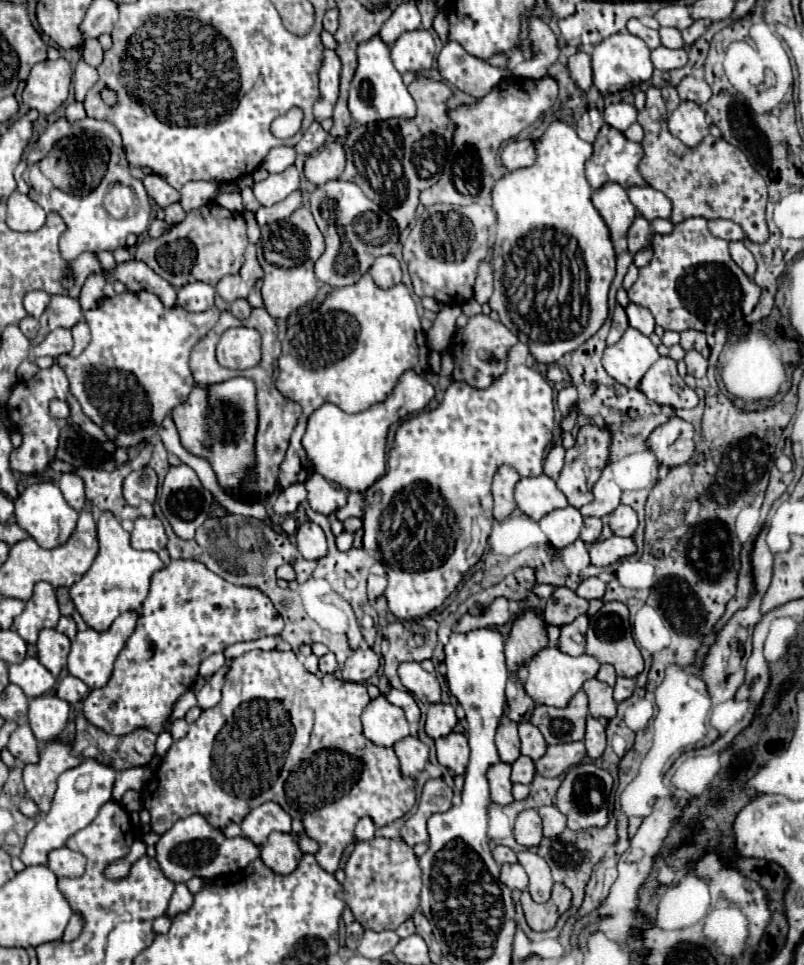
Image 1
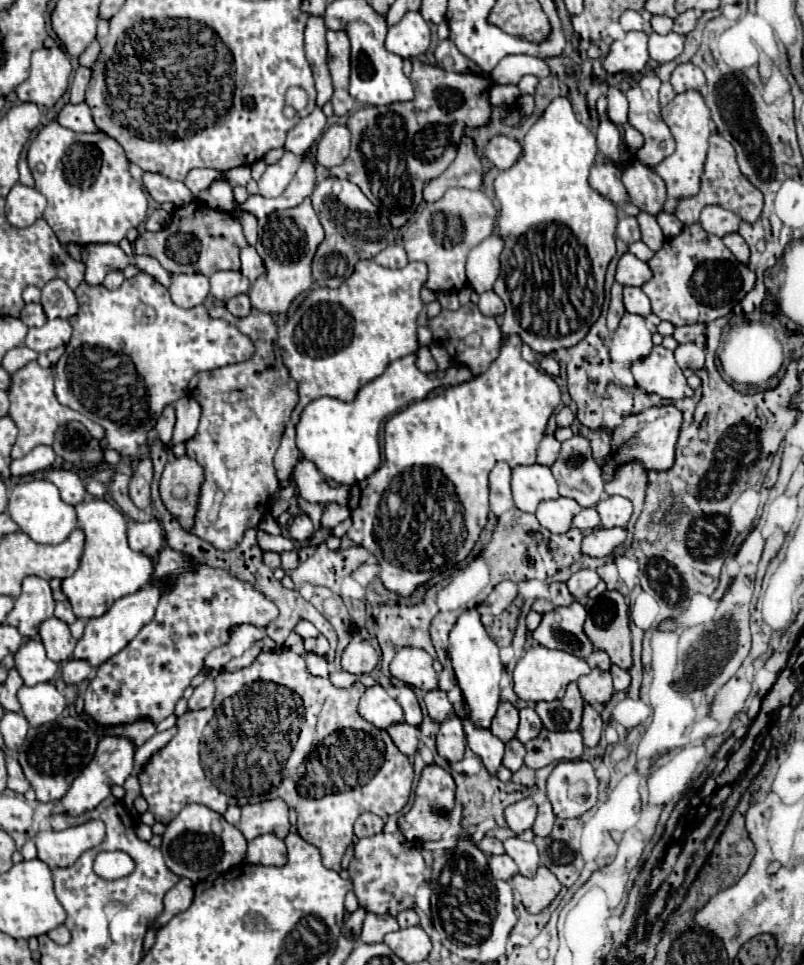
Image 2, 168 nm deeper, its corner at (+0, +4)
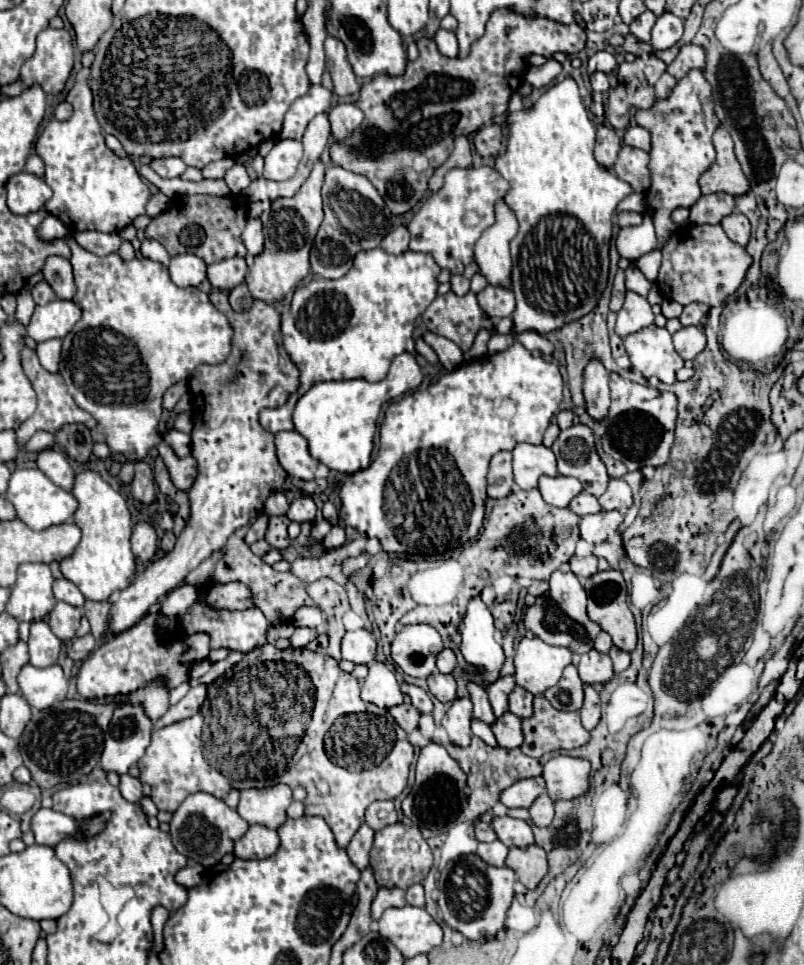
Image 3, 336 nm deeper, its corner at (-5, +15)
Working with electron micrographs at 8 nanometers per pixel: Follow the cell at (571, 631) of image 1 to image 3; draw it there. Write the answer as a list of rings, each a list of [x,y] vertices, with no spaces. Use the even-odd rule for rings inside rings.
[[[553,572],[549,578],[549,590],[535,600],[533,606],[527,606],[523,624],[535,636],[551,646],[565,646],[573,654],[585,654],[593,648],[593,640],[599,634],[599,624],[587,616],[587,594],[573,572]]]

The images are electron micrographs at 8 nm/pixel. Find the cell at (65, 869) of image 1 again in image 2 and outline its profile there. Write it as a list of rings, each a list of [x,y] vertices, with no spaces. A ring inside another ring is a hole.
[[[88,821],[80,827],[64,831],[40,831],[36,835],[38,859],[48,867],[70,867],[90,847],[96,847],[104,837],[104,823]]]

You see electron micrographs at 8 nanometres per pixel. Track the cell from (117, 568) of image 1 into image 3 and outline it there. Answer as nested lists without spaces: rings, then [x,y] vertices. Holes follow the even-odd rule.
[[[83,470],[75,476],[71,494],[79,502],[73,520],[81,528],[81,542],[71,556],[59,562],[61,572],[81,590],[87,600],[109,600],[115,590],[123,590],[127,584],[131,584],[137,572],[137,562],[129,544],[133,526],[127,502],[93,470]]]

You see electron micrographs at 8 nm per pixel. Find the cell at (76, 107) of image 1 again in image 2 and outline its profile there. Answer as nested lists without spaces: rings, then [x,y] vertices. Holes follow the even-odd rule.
[[[86,103],[64,105],[64,109],[58,113],[58,123],[72,131],[96,131],[96,125],[90,115],[90,107]]]

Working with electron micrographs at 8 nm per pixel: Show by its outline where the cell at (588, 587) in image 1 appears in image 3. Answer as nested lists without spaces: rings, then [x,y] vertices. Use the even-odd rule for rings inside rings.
[[[573,556],[569,560],[569,566],[571,570],[579,576],[579,578],[589,578],[597,572],[597,556],[585,556],[585,558],[579,558],[579,556]]]

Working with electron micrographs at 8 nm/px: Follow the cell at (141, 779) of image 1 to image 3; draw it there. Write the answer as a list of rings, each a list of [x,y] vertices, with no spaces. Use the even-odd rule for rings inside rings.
[[[205,684],[193,686],[183,700],[179,700],[175,706],[171,706],[169,712],[165,712],[165,716],[161,716],[155,722],[155,728],[163,728],[163,726],[169,726],[173,722],[179,722],[179,720],[185,720],[185,718],[191,718],[193,714],[197,714],[201,704],[203,704],[203,700],[205,700],[205,694],[207,694],[207,686]]]

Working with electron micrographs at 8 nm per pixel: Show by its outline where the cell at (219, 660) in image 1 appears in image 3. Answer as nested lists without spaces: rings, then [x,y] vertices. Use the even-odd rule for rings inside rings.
[[[199,600],[193,606],[187,608],[185,616],[181,622],[183,631],[186,634],[195,632],[203,632],[209,636],[209,648],[231,648],[237,652],[251,652],[253,648],[257,648],[259,644],[265,642],[265,632],[269,628],[267,618],[263,616],[263,612],[259,608],[247,608],[247,610],[217,610],[213,606],[209,606],[207,602]]]

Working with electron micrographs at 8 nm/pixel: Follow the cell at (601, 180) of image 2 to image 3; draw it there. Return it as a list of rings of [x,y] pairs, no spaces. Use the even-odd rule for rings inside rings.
[[[599,124],[597,126],[597,140],[595,140],[595,158],[605,168],[613,168],[617,160],[617,152],[621,150],[621,142],[613,128]]]

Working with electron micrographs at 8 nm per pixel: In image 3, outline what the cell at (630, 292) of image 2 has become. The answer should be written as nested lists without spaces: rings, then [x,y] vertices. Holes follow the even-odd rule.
[[[631,260],[629,268],[625,270],[625,286],[627,286],[627,290],[637,292],[637,294],[641,294],[641,296],[647,296],[647,292],[649,292],[649,288],[651,288],[651,282],[649,282],[649,280],[643,276],[643,272],[637,268],[635,260]]]

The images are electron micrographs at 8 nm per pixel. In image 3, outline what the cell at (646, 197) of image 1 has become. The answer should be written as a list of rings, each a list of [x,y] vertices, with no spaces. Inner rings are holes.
[[[623,144],[621,150],[619,150],[619,156],[615,160],[613,170],[617,172],[617,176],[621,180],[629,182],[635,192],[645,192],[649,188],[649,168],[647,168],[647,164],[649,164],[647,152]]]

